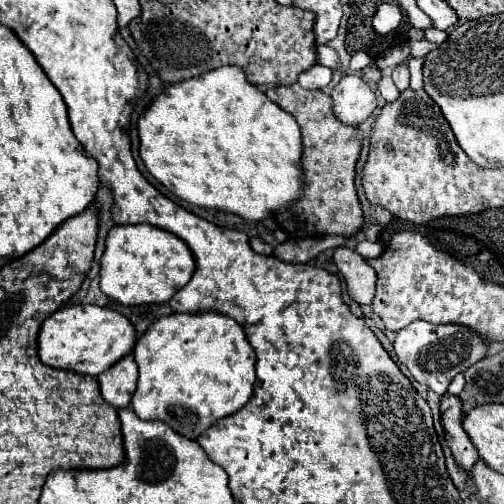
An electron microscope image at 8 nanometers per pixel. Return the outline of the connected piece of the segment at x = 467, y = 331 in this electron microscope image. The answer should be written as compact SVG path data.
M415 320L407 328L399 330L395 338L395 354L399 356L399 362L409 368L411 376L419 384L431 388L437 394L443 394L449 382L459 372L465 372L467 366L483 360L487 350L487 338L463 324L431 324L425 320Z

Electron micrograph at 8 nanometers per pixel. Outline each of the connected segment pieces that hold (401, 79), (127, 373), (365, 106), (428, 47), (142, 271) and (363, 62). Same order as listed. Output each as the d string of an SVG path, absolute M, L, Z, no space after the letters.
M403 64L395 66L395 70L393 70L393 82L395 82L395 86L397 86L401 92L407 90L407 88L409 88L409 68L403 66Z
M129 354L129 358L123 358L117 366L111 366L107 372L99 374L97 380L105 402L109 402L117 410L127 408L137 388L137 364L133 360L133 354Z
M343 74L331 92L333 112L341 122L359 126L377 108L373 88L359 74Z
M425 38L423 40L409 40L409 50L411 50L413 58L425 58L433 48L437 48L437 44L427 42Z
M151 224L113 226L105 238L99 286L105 296L123 306L147 306L169 302L191 278L195 260L187 244Z
M358 51L354 53L350 60L350 70L360 72L374 60L366 52Z

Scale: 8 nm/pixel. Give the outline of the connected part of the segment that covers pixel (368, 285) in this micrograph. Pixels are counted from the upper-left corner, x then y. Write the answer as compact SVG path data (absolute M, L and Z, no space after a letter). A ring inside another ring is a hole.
M347 246L335 248L333 262L339 268L339 272L345 276L351 298L359 304L371 304L377 276L375 276L375 270L369 266L369 262Z

